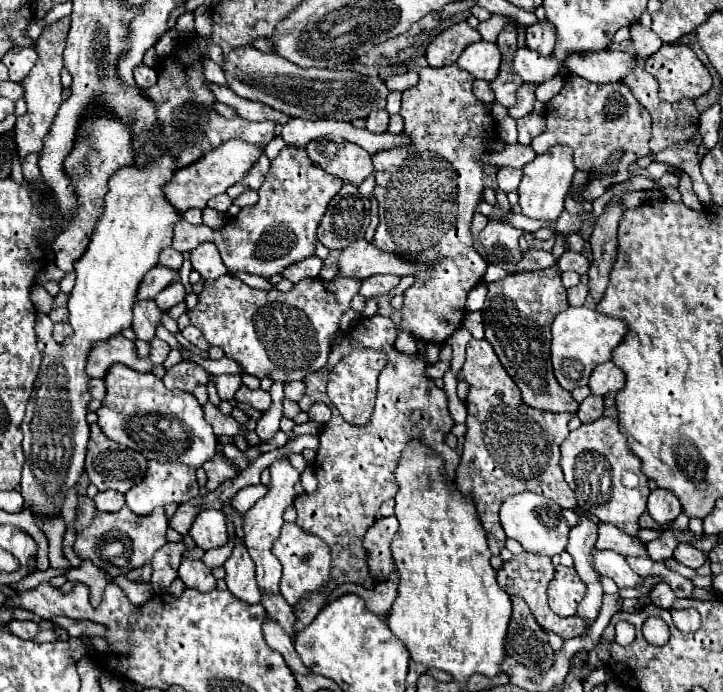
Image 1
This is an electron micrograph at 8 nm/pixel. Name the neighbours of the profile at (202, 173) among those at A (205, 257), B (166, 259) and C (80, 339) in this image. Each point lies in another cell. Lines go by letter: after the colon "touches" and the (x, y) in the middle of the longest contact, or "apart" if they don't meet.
A: apart
B: apart
C: touches (167, 198)

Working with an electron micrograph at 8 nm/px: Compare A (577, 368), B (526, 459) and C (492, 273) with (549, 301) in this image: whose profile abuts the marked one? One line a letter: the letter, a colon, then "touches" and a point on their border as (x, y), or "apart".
A: touches (550, 354)
B: touches (517, 385)
C: touches (499, 279)

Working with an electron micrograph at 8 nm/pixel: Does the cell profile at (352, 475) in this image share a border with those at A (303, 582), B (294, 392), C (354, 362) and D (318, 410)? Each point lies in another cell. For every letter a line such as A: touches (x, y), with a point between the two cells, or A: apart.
A: touches (325, 543)
B: touches (304, 391)
C: touches (376, 390)
D: touches (326, 404)

